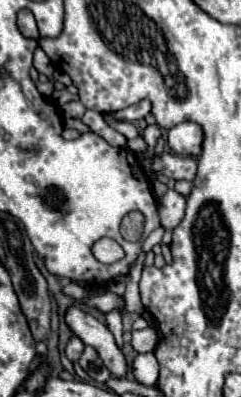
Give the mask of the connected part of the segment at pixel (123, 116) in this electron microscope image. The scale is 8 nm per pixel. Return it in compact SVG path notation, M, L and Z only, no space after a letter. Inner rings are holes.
M142 100L142 102L138 102L138 104L134 104L134 106L128 106L128 108L120 110L120 112L114 112L112 116L114 116L114 118L118 118L118 120L134 122L134 120L144 118L144 116L150 112L150 108L152 108L150 100Z

